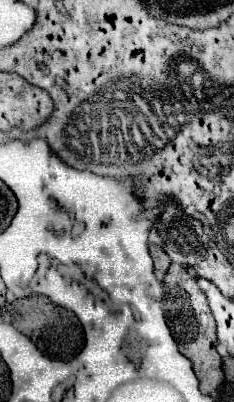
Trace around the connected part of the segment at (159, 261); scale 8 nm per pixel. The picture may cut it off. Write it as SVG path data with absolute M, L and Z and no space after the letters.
M150 246L150 256L154 260L154 274L156 274L158 280L162 280L166 270L168 270L168 266L170 266L170 258L160 246Z

